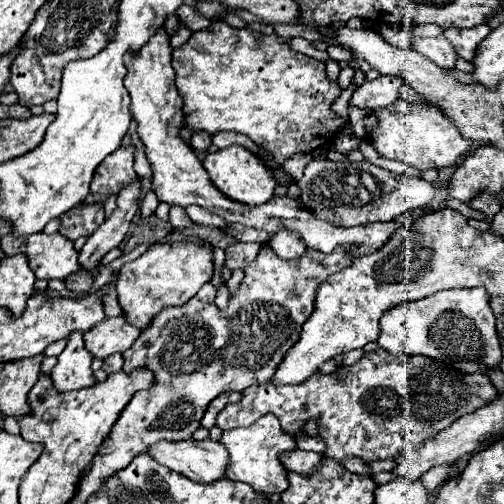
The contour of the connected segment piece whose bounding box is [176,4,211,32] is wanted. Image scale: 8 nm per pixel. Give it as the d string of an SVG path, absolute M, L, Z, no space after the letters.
M186 4L181 5L176 10L176 16L181 20L192 32L206 29L211 21L200 16L196 10Z

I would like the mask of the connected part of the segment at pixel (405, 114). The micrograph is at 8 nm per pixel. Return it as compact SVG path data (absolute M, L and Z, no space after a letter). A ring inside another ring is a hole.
M400 98L396 104L376 110L374 116L378 118L378 126L370 132L370 142L376 152L384 158L410 164L420 172L428 168L452 166L458 158L464 158L472 146L470 140L464 140L460 132L452 128L452 122L438 108L428 104L410 104Z

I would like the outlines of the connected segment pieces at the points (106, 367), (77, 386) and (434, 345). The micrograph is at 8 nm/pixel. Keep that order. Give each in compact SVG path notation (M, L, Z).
M112 354L112 356L108 356L108 358L104 360L102 370L104 370L106 374L114 374L114 372L120 372L120 370L122 370L122 364L124 364L122 354Z
M72 332L64 352L58 356L58 364L50 372L50 380L58 392L82 390L94 386L94 374L90 370L92 358L84 348L82 334Z
M484 288L444 290L384 312L376 342L390 354L400 354L400 340L406 354L424 354L428 358L446 360L456 370L468 374L496 368L502 358L490 294Z

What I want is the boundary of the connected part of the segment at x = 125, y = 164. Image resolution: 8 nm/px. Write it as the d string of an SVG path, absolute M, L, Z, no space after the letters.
M118 148L116 152L112 152L112 156L106 156L102 160L100 168L96 168L90 192L104 196L118 194L118 190L124 188L124 184L130 184L134 178L134 148Z

